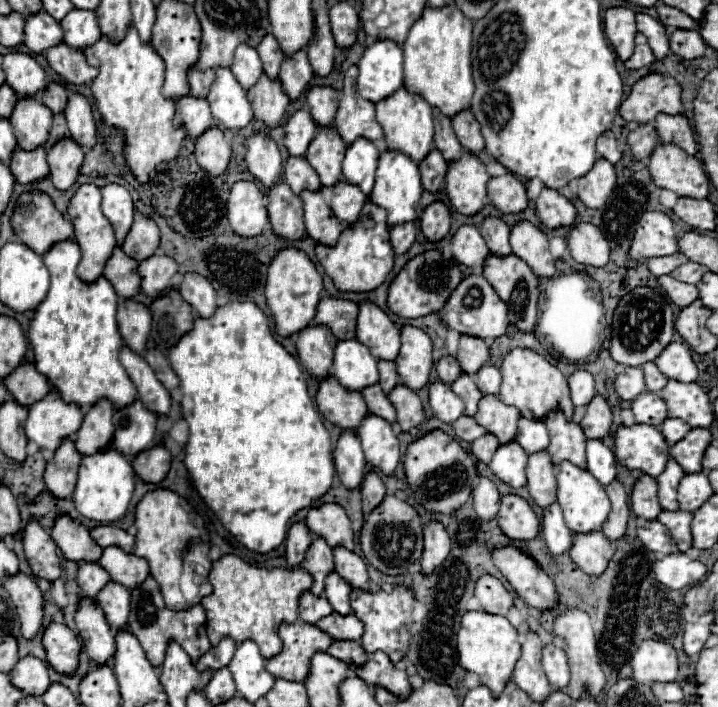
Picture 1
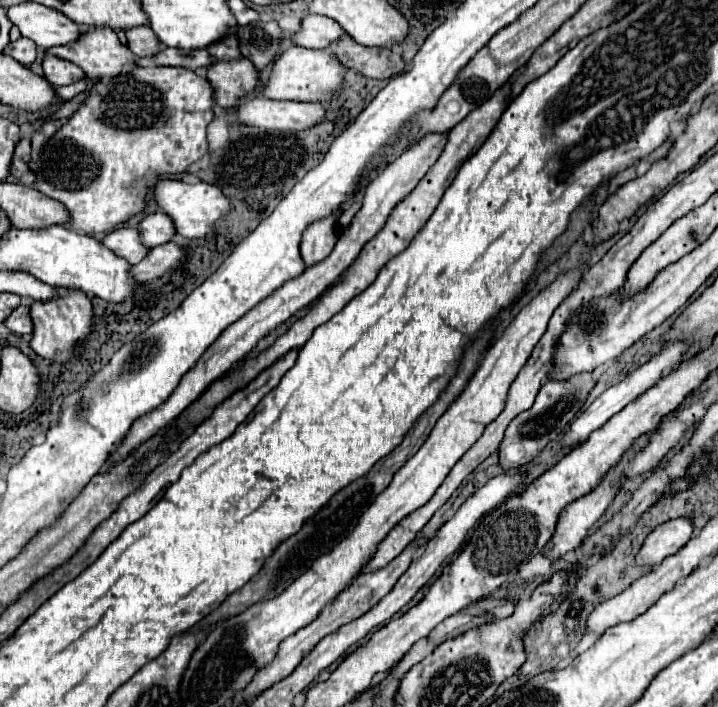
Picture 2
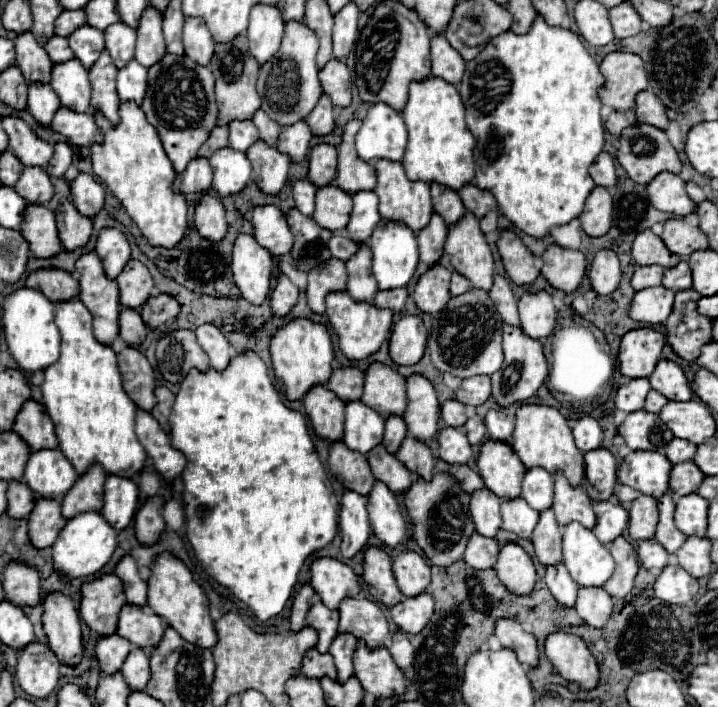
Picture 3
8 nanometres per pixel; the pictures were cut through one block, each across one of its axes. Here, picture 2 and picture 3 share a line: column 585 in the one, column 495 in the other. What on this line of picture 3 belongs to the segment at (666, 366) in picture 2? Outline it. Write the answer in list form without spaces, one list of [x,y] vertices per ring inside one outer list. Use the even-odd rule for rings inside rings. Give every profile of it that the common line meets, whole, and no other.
[[[490,410],[484,420],[486,420],[488,434],[494,440],[500,440],[500,442],[508,442],[510,440],[510,436],[514,432],[514,422],[502,410]]]

